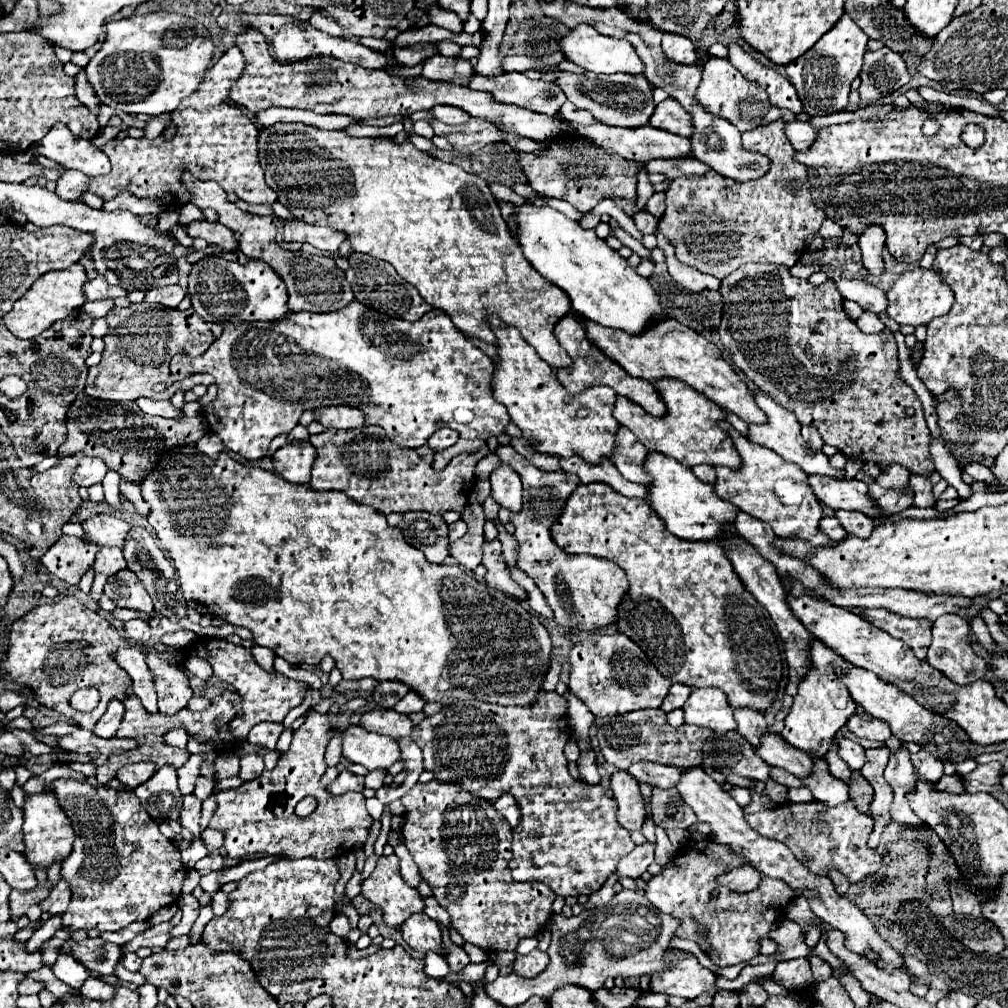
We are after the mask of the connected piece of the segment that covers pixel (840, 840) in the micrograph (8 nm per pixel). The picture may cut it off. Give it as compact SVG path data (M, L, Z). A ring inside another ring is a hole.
M852 799L846 801L844 805L838 805L836 809L826 809L818 801L804 805L784 803L770 811L746 815L746 819L760 835L784 841L790 847L790 851L818 875L826 875L826 871L838 869L852 883L858 883L880 869L882 861L880 855L868 849L868 837L872 833L872 817L862 815L852 805Z

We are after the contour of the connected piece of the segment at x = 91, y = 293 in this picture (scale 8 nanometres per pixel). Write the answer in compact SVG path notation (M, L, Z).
M100 274L97 275L96 279L92 279L92 281L88 281L88 283L84 285L84 297L86 297L86 301L117 298L126 295L127 292L125 289L117 285L108 285L108 283L104 281L104 277Z

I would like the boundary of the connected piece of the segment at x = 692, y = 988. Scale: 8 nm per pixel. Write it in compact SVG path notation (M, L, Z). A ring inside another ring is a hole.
M688 953L688 957L676 959L676 967L668 973L658 973L652 977L652 991L678 995L684 999L694 999L700 993L716 995L718 989L714 985L714 973L698 963L698 959Z

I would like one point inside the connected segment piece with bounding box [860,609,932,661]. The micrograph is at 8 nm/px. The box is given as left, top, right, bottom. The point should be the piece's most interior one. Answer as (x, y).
(915, 632)

